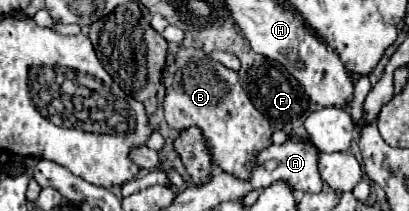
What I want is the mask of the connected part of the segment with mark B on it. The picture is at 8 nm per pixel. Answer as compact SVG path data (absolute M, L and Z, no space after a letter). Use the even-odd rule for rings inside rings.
M180 44L172 64L162 70L162 82L166 86L164 116L168 126L178 132L192 126L200 128L212 162L236 178L248 178L256 154L272 144L272 128L242 90L238 74L212 60L202 48Z

